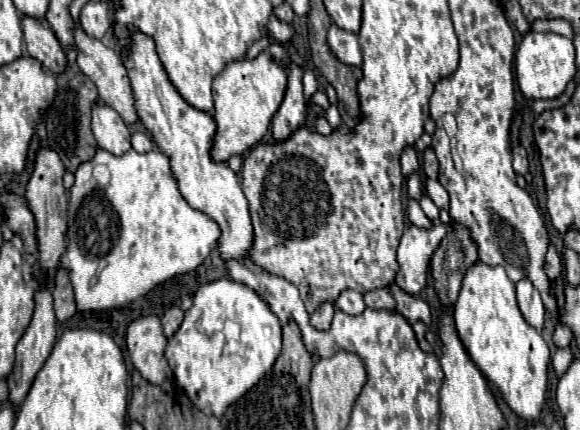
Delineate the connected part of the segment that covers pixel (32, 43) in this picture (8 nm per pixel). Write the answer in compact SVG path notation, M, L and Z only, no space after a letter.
M22 16L22 30L28 54L40 60L44 68L50 68L52 74L64 72L66 54L52 30L44 22L32 20L32 16Z

